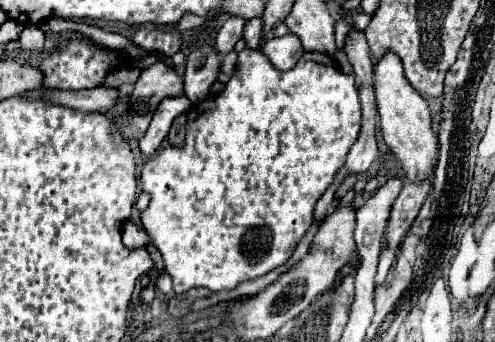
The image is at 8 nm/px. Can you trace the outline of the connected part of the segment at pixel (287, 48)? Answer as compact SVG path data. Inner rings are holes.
M292 33L266 41L262 45L262 51L268 55L268 59L272 61L272 65L276 69L280 69L280 71L292 69L296 65L298 57L304 53L302 41L296 35L292 35Z

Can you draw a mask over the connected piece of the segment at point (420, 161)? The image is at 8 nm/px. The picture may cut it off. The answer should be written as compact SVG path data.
M386 51L374 65L374 93L384 141L390 147L390 151L398 157L404 175L410 181L426 179L436 165L438 139L430 127L432 117L426 99L412 89L412 85L404 77L402 59L392 51Z

